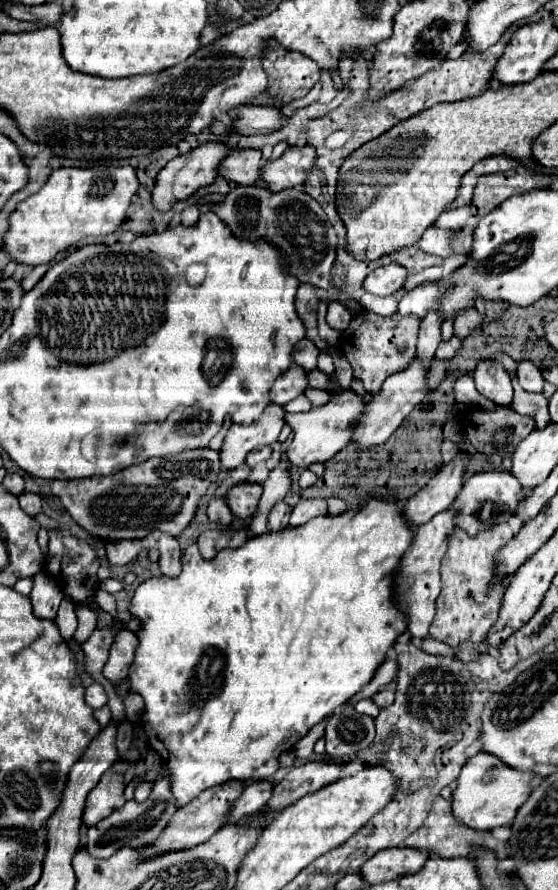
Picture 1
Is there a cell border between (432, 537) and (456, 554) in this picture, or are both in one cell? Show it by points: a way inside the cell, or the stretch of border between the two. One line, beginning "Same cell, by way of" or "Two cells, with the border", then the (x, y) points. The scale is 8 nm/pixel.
Two cells, with the border (429, 629), (435, 614), (435, 601), (441, 590), (441, 561), (447, 552), (449, 537), (457, 528)

